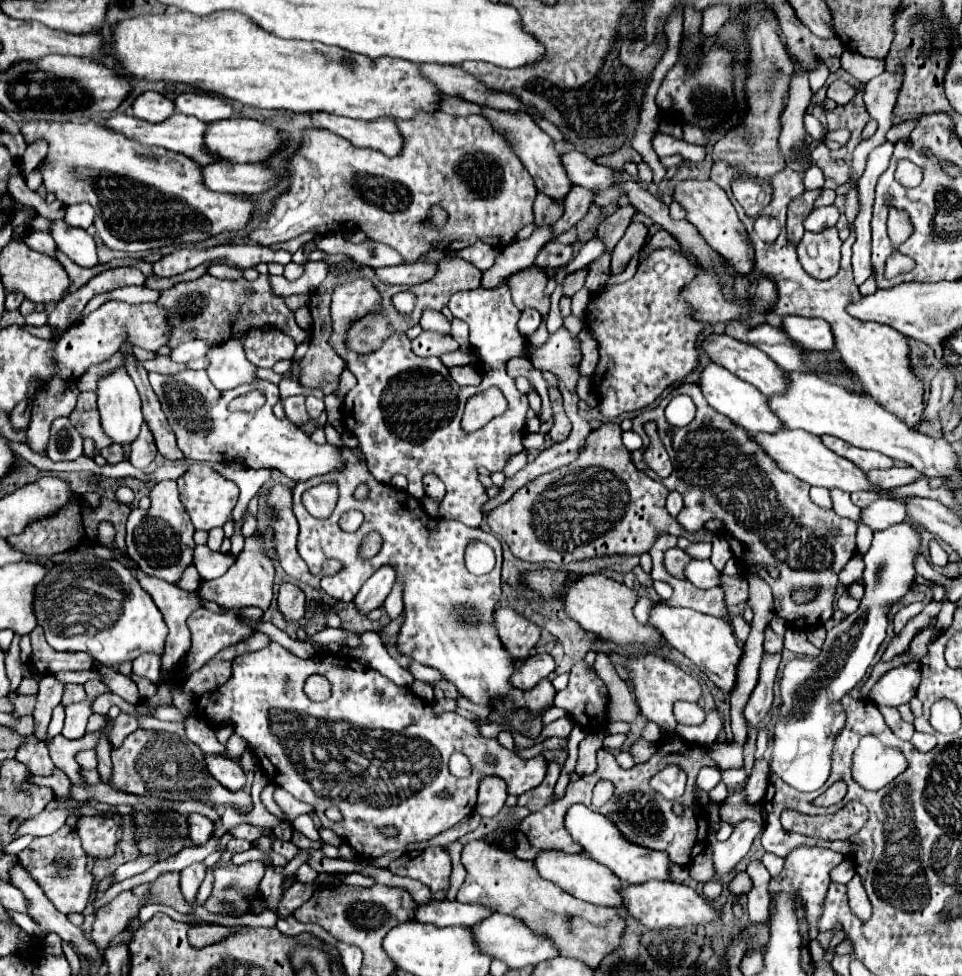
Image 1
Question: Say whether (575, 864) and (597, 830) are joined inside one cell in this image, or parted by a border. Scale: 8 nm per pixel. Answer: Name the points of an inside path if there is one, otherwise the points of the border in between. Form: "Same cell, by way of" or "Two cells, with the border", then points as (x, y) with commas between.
Two cells, with the border (582, 852), (590, 857), (590, 859), (608, 867), (625, 884)

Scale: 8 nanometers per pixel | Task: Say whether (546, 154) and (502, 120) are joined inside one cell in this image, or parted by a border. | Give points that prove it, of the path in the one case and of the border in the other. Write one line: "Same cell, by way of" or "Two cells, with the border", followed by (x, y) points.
Same cell, by way of (522, 136)

